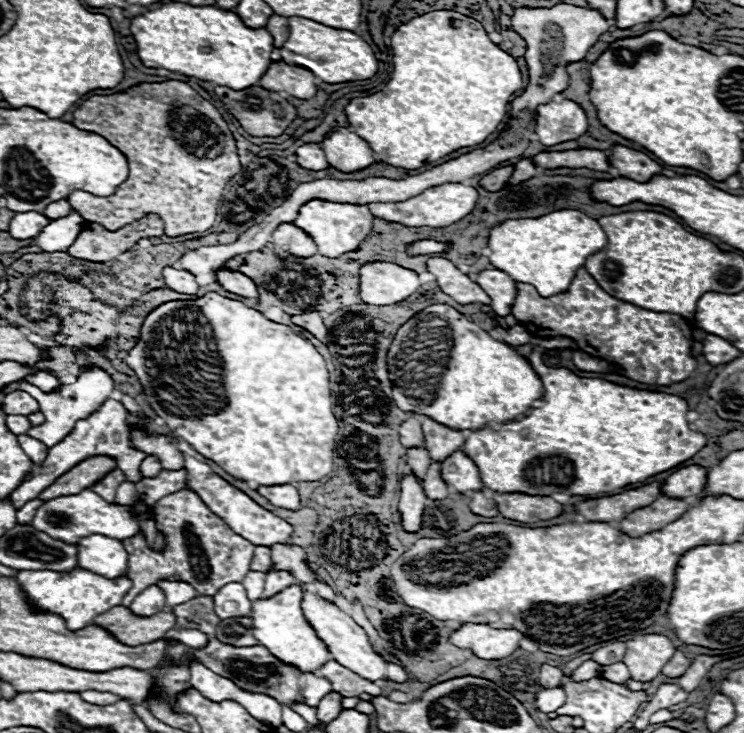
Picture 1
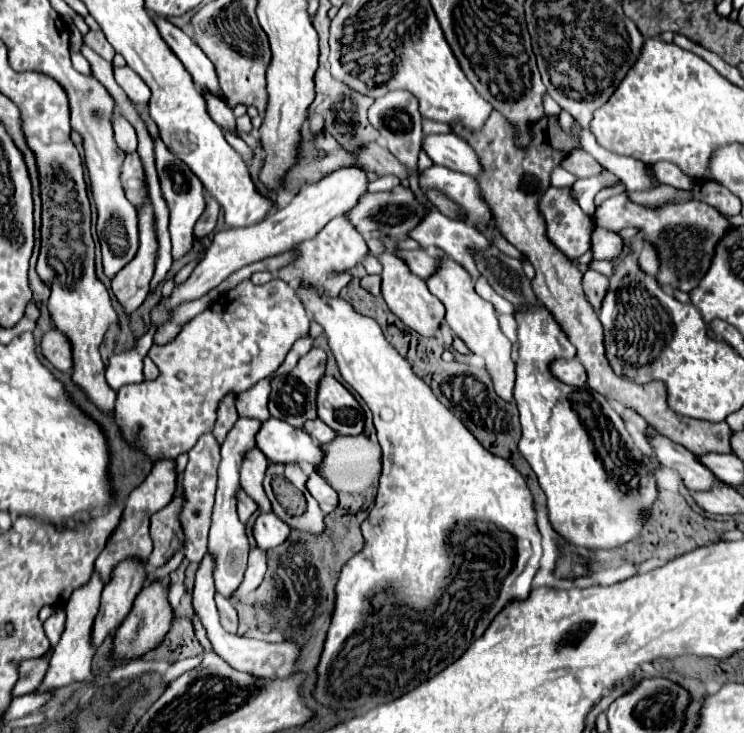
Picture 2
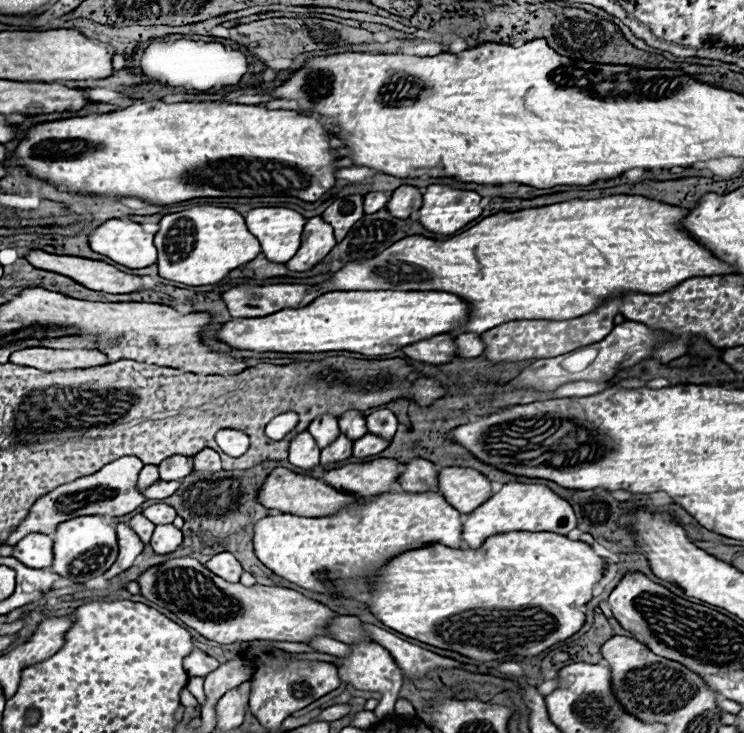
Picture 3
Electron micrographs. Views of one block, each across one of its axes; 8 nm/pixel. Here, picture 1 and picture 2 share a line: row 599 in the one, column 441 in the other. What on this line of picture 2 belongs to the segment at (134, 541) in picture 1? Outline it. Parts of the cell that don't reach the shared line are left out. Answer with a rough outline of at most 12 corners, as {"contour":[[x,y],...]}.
{"contour":[[422,122],[424,134],[452,134],[442,122]]}

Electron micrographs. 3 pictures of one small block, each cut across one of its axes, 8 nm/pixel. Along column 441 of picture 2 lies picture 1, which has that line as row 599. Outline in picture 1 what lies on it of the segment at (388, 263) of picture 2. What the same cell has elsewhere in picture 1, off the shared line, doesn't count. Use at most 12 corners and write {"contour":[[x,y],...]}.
{"contour":[[302,584],[302,612],[334,660],[372,680],[408,680],[348,612]]}

